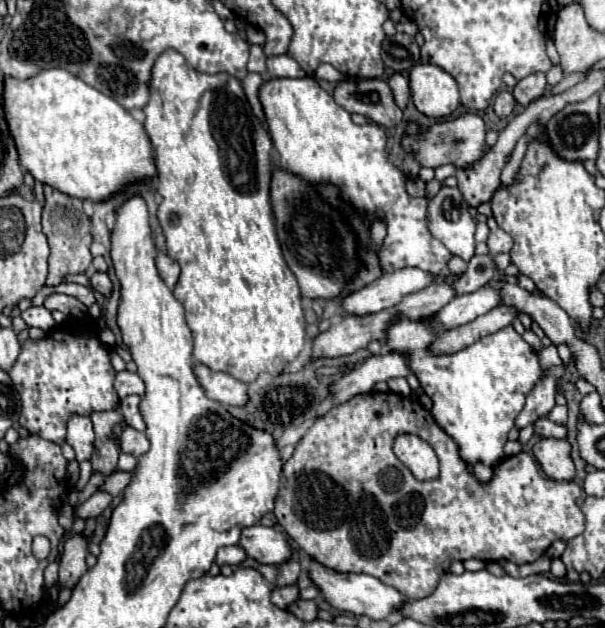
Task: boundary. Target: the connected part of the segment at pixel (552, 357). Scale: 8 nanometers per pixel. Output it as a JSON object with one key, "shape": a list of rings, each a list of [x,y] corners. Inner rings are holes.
{"shape":[[[544,347],[540,353],[538,353],[538,361],[540,361],[540,367],[544,371],[548,371],[550,367],[556,367],[556,365],[562,365],[558,353],[556,353],[556,347]]]}

